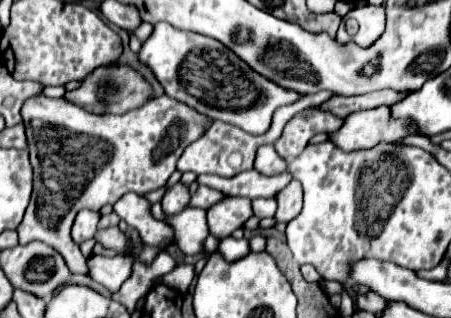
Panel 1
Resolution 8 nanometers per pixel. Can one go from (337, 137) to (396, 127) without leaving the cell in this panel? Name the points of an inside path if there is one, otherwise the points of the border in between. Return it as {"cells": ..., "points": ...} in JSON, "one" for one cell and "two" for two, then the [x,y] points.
{"cells":"one","points":[[366,130]]}

